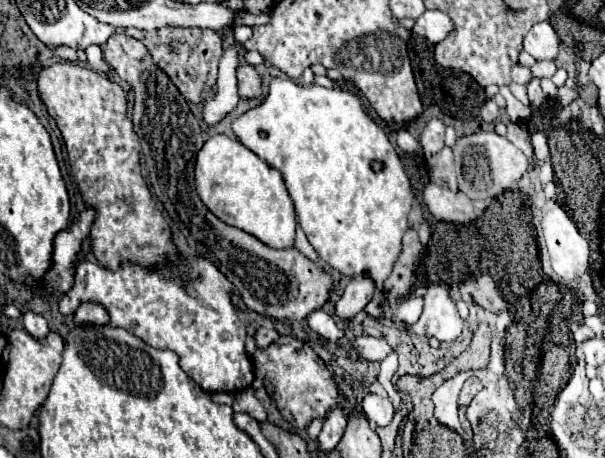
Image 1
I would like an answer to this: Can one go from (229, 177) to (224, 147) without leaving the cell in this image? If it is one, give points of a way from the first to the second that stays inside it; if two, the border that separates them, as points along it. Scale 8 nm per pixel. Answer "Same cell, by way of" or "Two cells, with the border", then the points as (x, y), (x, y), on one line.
Same cell, by way of (219, 177)

